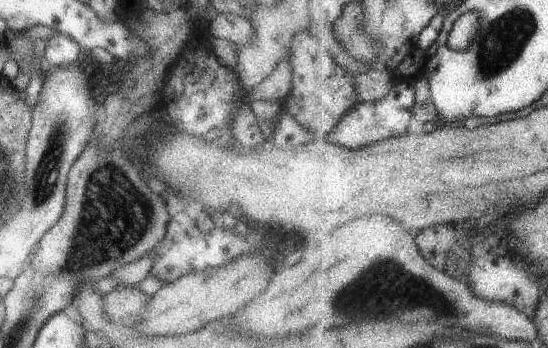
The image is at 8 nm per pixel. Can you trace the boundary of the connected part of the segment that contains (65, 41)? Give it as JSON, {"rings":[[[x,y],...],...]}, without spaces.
{"rings":[[[56,30],[50,40],[45,40],[45,64],[56,67],[70,67],[75,65],[80,56],[80,44],[66,34]]]}

